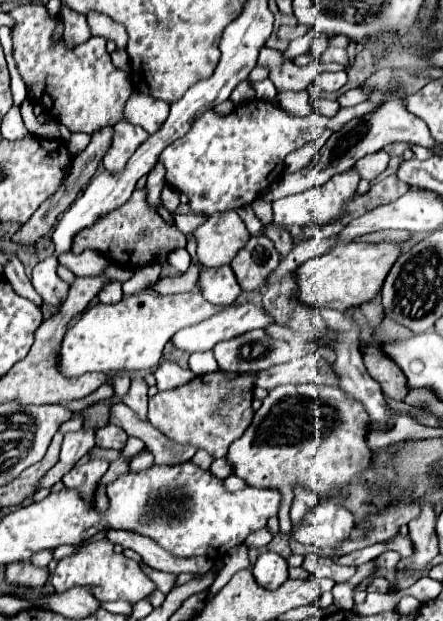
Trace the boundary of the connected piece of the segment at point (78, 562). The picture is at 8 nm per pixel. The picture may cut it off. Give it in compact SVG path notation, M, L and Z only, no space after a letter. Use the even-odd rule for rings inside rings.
M100 539L100 541L90 541L86 545L86 553L80 551L78 555L70 557L68 559L72 565L70 569L66 567L66 575L54 575L52 577L52 585L56 587L58 593L64 593L66 589L72 589L70 585L94 585L98 587L98 599L100 601L128 601L128 603L138 603L140 599L146 597L146 593L152 593L156 589L156 585L142 573L140 565L134 561L134 559L128 559L124 557L122 553L116 553L112 549L112 543L106 541L106 539ZM70 573L78 573L78 575L70 575ZM56 583L62 583L62 585L56 585Z

